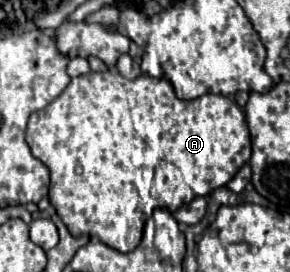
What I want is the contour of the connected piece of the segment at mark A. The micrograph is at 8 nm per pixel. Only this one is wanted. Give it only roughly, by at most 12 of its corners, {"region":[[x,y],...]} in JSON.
{"region":[[70,80],[28,120],[72,236],[132,252],[250,160],[240,106]]}

